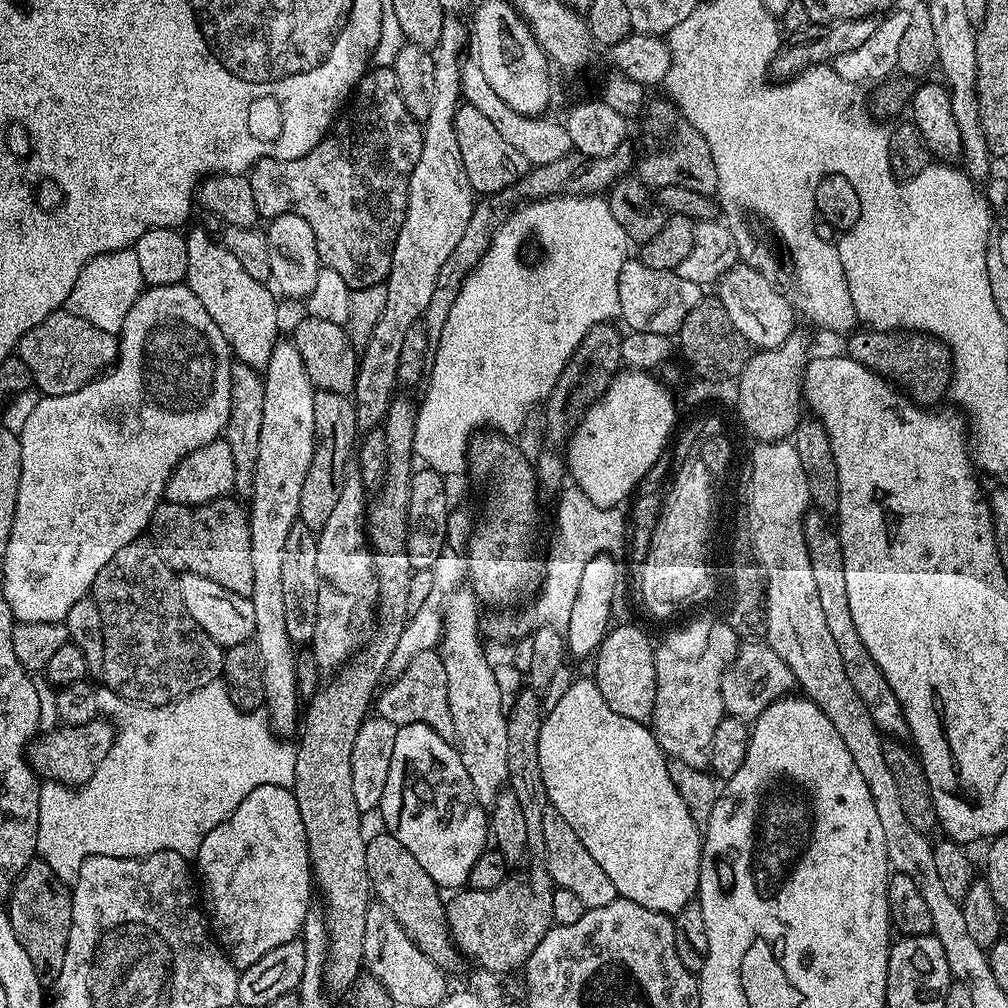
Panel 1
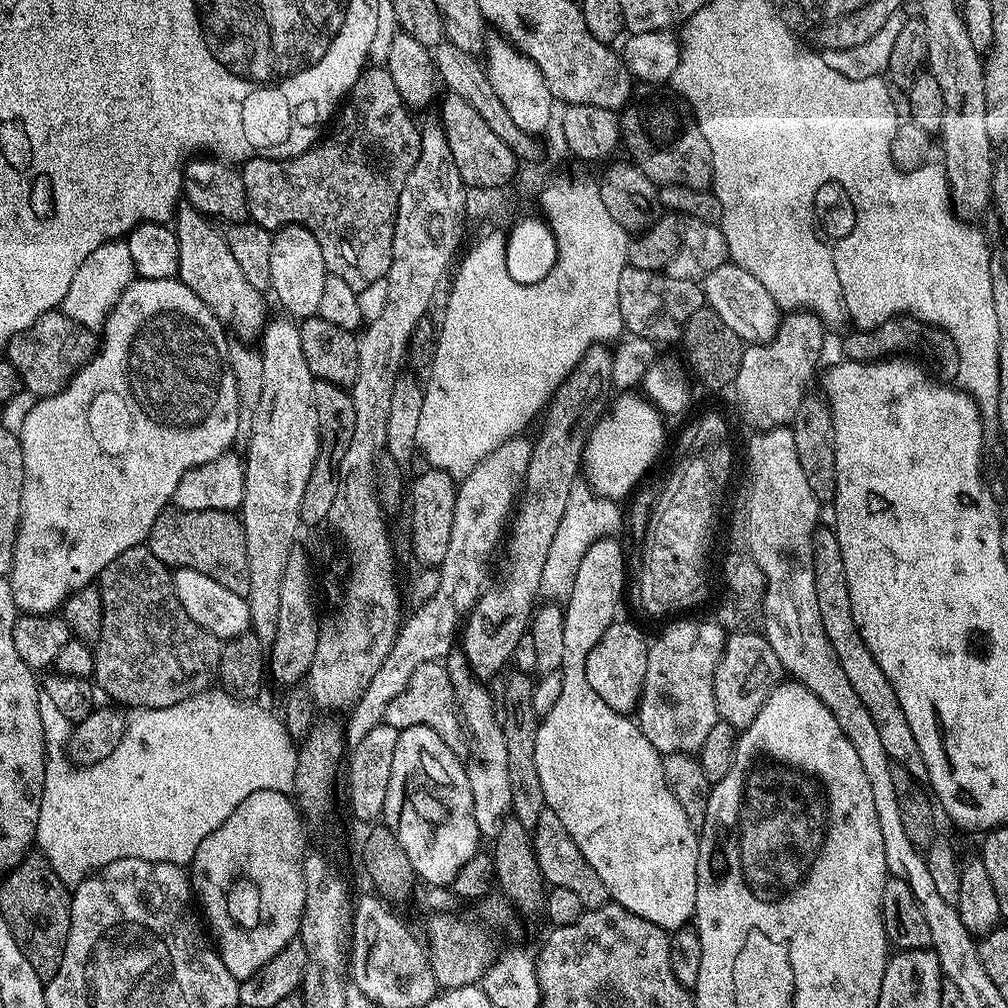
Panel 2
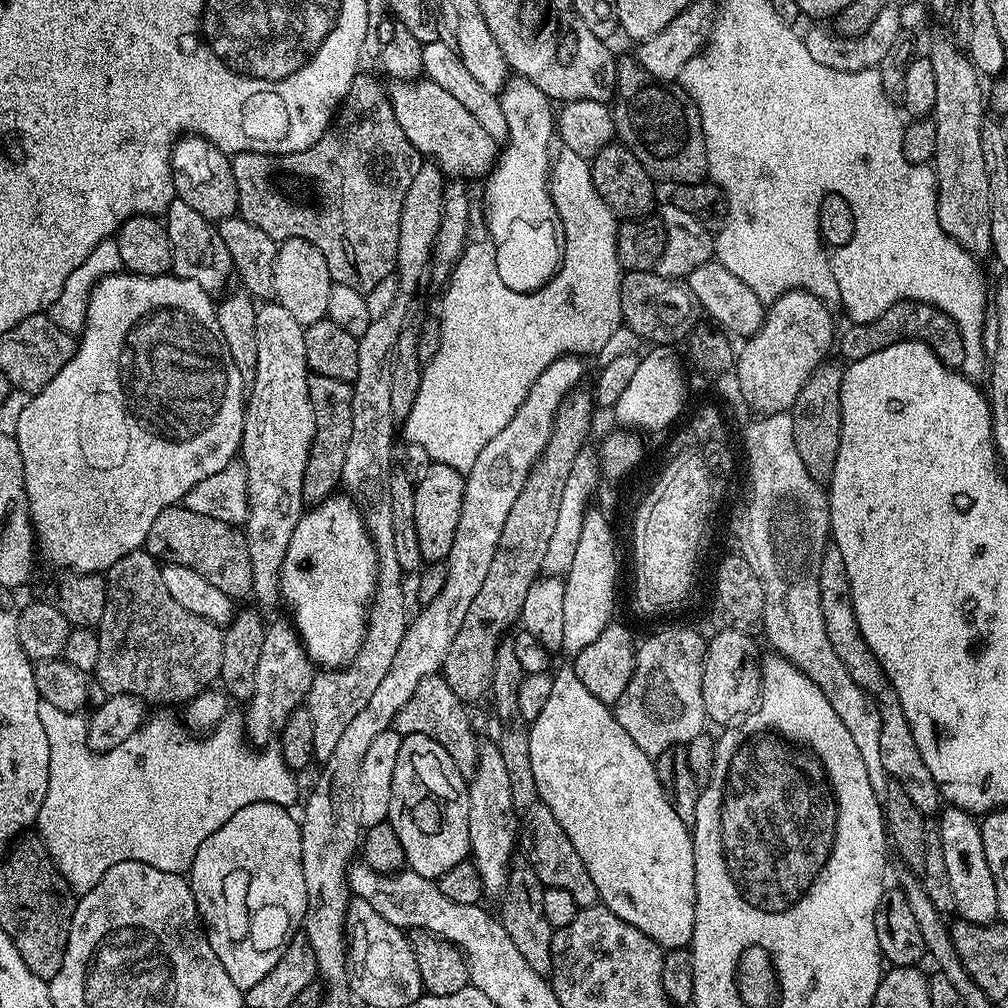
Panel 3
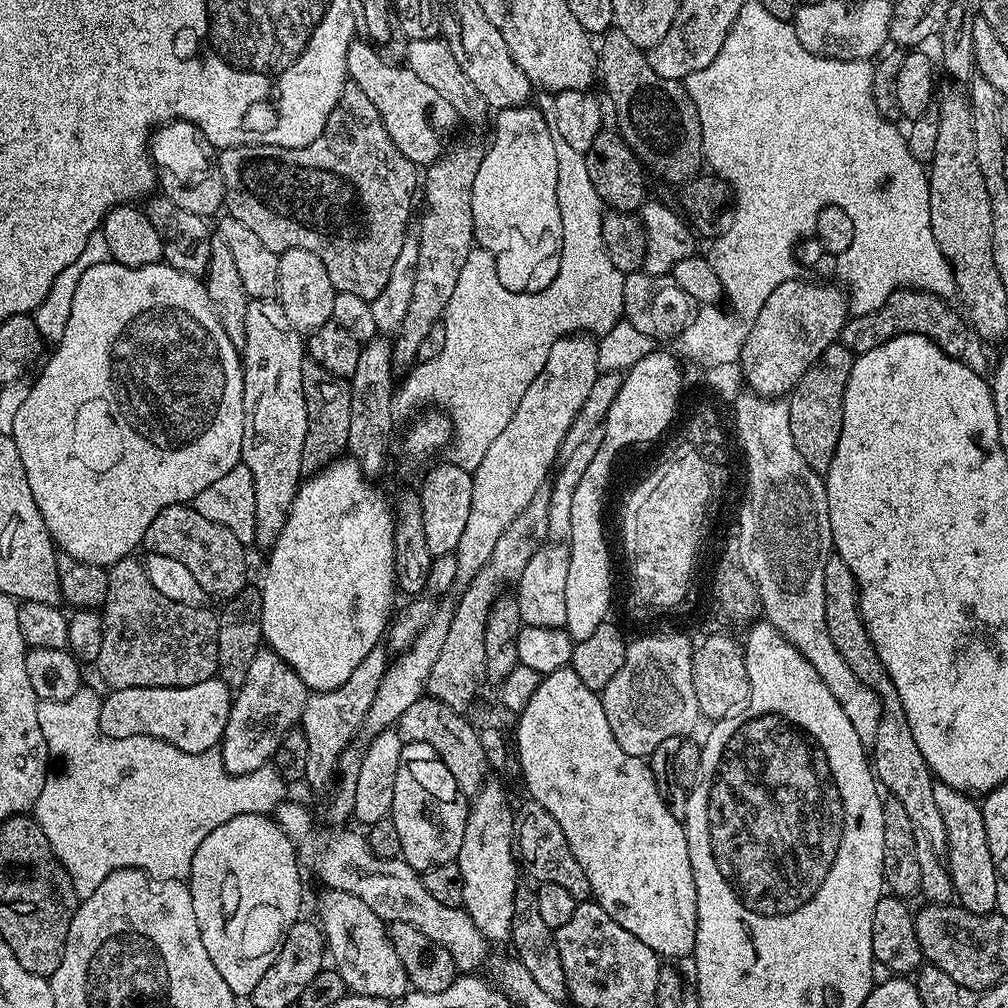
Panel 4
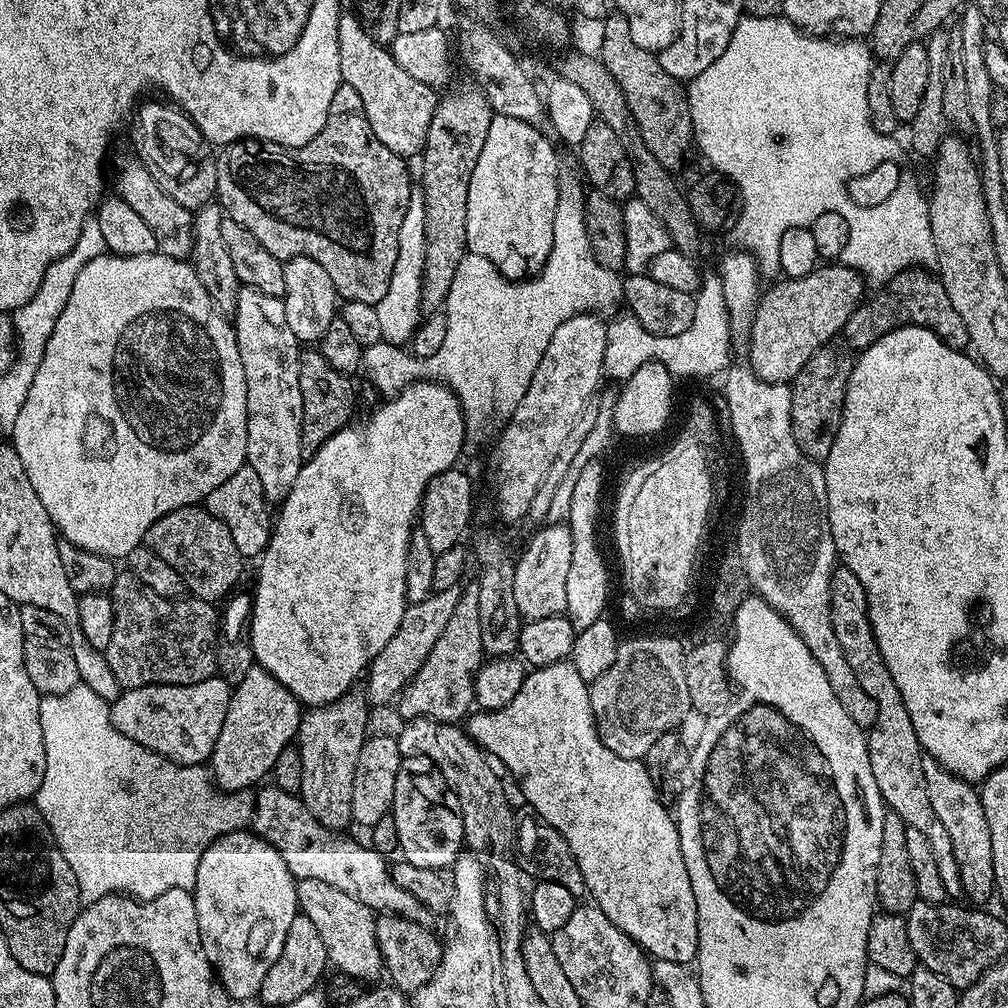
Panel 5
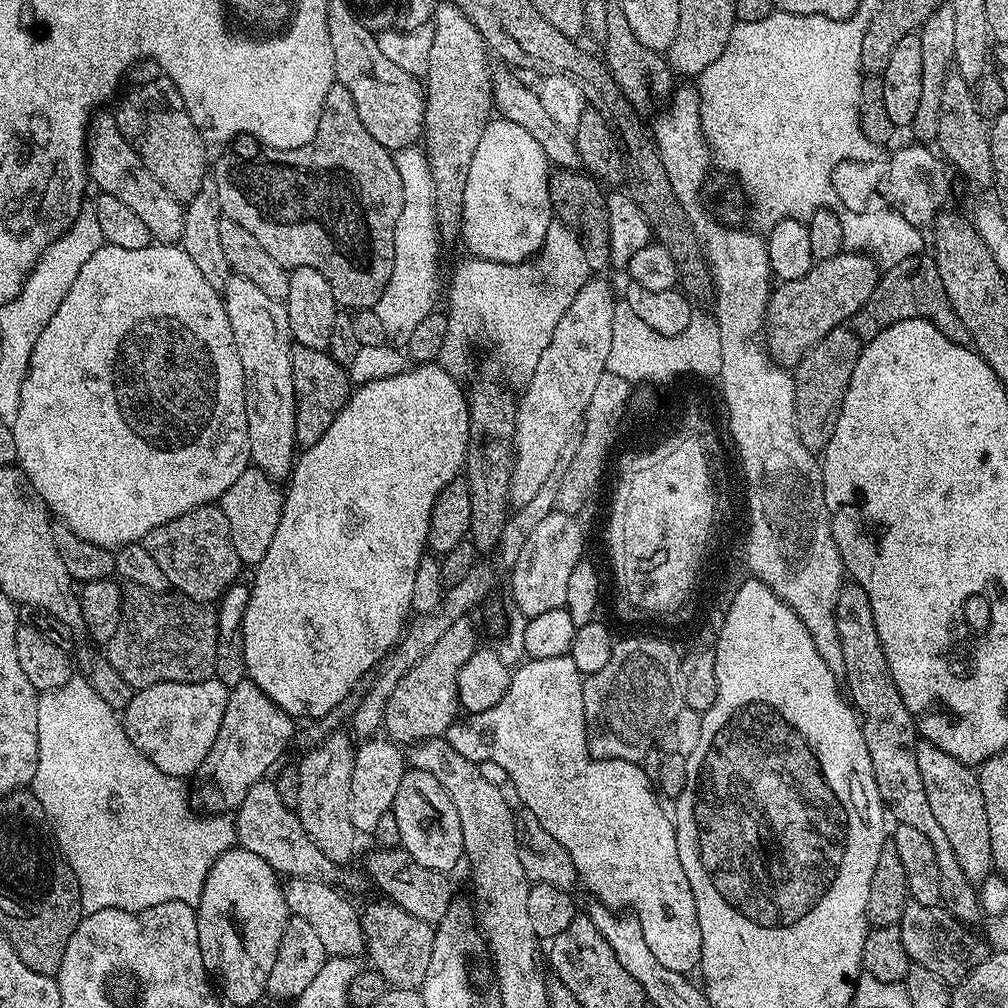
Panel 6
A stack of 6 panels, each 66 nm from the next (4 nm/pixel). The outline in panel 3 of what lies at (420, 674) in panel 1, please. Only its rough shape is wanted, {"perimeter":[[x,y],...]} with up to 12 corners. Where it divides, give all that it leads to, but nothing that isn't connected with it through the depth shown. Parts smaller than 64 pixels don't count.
{"perimeter":[[443,675],[418,682],[392,728],[426,734],[461,776],[476,769],[478,739],[465,701]]}

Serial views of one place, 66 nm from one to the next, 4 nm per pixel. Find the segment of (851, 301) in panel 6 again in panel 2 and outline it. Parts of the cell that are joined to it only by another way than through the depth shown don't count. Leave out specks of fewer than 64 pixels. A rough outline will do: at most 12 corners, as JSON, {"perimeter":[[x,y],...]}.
{"perimeter":[[792,310],[753,348],[739,391],[756,425],[791,425],[826,325]]}

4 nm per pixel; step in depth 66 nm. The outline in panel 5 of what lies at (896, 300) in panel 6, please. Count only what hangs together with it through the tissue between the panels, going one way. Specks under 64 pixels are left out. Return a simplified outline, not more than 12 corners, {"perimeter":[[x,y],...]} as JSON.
{"perimeter":[[906,268],[846,318],[863,350],[902,326],[969,347],[966,322],[939,275]]}

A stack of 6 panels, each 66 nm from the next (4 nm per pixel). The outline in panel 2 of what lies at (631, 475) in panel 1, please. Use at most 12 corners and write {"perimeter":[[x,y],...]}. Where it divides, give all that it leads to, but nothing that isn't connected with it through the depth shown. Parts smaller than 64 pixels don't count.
{"perimeter":[[643,395],[587,429],[583,479],[615,502],[660,460]]}

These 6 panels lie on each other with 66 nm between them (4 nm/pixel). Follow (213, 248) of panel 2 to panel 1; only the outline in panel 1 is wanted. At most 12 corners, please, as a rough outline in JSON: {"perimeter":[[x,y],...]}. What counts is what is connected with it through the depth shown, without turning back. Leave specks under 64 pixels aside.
{"perimeter":[[202,229],[186,283],[239,363],[267,368],[281,339],[267,283]]}

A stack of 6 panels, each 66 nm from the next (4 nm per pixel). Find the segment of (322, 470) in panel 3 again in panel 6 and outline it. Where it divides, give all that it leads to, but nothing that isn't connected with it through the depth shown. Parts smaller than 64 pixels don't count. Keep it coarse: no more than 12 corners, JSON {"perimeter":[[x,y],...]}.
{"perimeter":[[292,349],[296,442],[330,430],[354,385],[345,365]]}

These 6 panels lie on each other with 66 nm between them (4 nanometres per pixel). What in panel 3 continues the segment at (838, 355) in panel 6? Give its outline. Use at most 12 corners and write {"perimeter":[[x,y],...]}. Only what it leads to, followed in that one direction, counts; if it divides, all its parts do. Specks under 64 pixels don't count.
{"perimeter":[[819,364],[792,416],[810,478],[831,481],[844,368]]}

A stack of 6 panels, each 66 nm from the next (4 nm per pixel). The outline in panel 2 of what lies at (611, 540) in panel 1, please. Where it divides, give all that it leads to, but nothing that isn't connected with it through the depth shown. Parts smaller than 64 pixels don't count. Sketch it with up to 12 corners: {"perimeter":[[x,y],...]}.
{"perimeter":[[577,478],[546,556],[541,593],[565,599],[583,554],[623,509]]}

